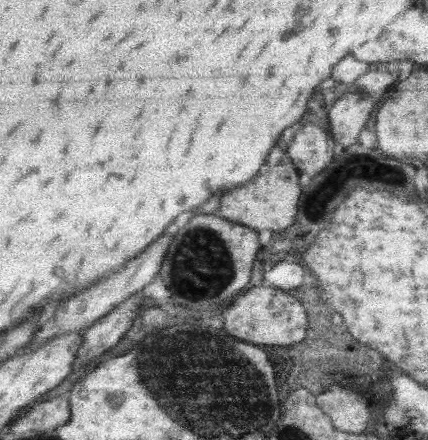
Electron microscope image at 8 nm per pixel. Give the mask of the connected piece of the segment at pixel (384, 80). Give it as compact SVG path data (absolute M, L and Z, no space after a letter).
M399 61L369 63L369 70L355 80L355 89L361 97L381 97L389 85L398 81Z

